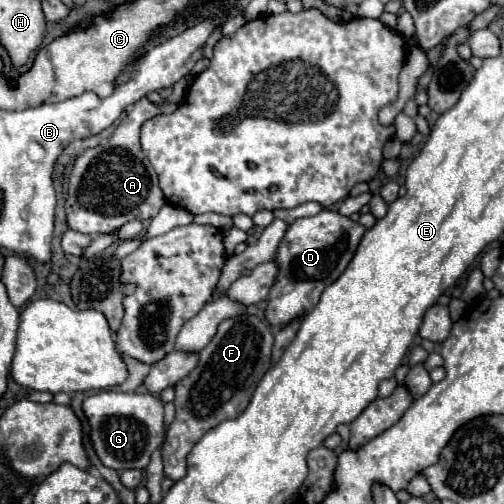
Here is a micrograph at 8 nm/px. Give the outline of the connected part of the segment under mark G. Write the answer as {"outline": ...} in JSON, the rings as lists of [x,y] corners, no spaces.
{"outline":[[[102,390],[84,400],[84,412],[88,416],[92,434],[90,440],[104,466],[114,470],[146,468],[150,454],[158,450],[166,436],[164,404],[152,394],[122,394],[114,390]]]}

